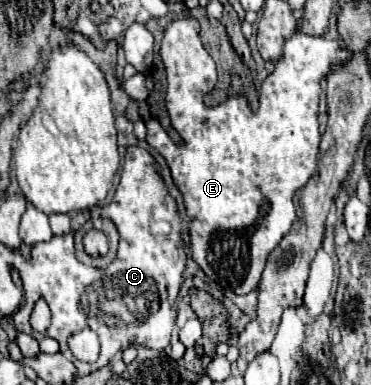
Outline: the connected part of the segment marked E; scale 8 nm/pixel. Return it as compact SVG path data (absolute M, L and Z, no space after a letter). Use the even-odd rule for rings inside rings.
M184 17L172 21L164 29L160 43L160 57L166 67L168 91L166 91L166 109L170 115L172 127L182 137L184 145L174 145L166 135L162 125L156 119L146 121L146 141L156 149L168 163L174 185L178 187L186 215L190 219L190 247L192 259L198 267L222 289L228 289L236 295L246 295L258 287L260 275L264 271L270 251L280 243L280 239L290 231L296 209L292 197L306 181L314 175L320 131L318 131L318 105L322 93L322 79L332 73L332 67L346 65L354 51L344 45L342 39L324 39L294 35L284 45L284 57L276 63L274 73L266 77L260 85L260 107L252 111L244 95L228 97L216 107L204 105L204 95L216 85L216 63L206 53L200 39L200 23L194 17Z

